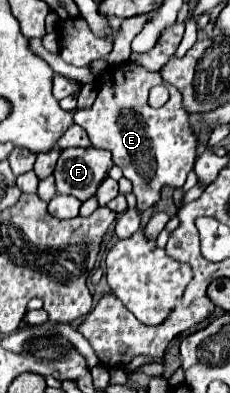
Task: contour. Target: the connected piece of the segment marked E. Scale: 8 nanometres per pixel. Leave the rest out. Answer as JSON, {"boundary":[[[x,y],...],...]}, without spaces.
{"boundary":[[[135,63],[113,65],[111,71],[113,85],[101,83],[93,107],[89,111],[77,111],[73,121],[87,131],[93,147],[113,155],[113,163],[133,183],[137,209],[145,211],[159,201],[161,187],[169,185],[179,189],[185,183],[195,163],[197,137],[189,127],[189,115],[181,107],[181,93],[175,87],[167,87],[169,101],[163,107],[153,109],[149,105],[149,91],[165,85],[159,73],[149,73]]]}

